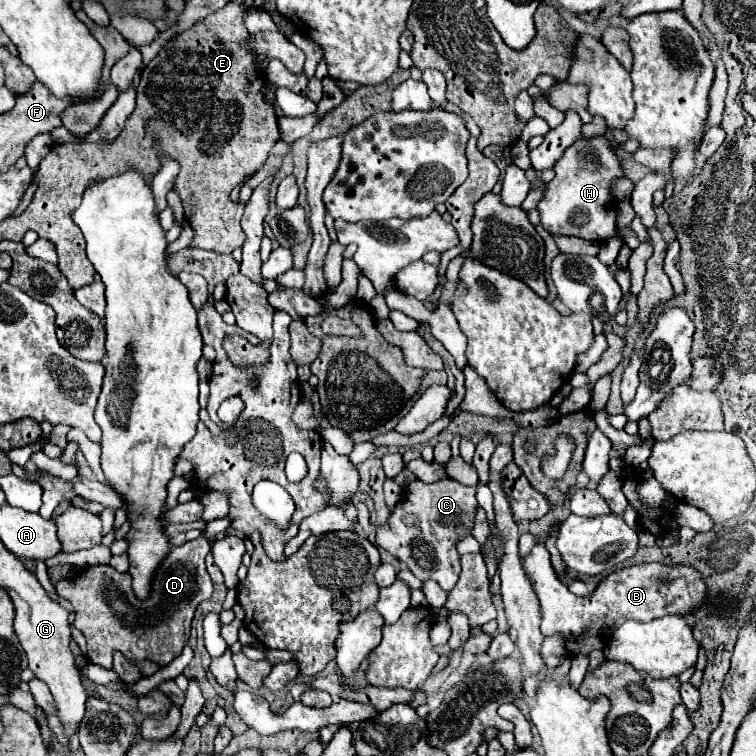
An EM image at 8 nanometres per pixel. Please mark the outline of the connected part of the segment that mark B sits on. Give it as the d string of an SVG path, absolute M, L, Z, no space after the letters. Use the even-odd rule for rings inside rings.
M544 543L534 545L534 549L522 559L522 569L528 575L540 603L542 633L544 635L562 633L566 637L570 657L576 655L578 651L588 655L594 649L602 649L612 631L620 627L620 623L624 623L626 619L650 621L664 615L684 615L694 607L698 607L698 603L702 603L706 595L706 585L696 569L686 565L668 567L668 565L644 563L620 569L608 575L592 595L576 597L556 577L556 571L550 563L550 553L544 547ZM584 627L590 627L590 631L584 633Z

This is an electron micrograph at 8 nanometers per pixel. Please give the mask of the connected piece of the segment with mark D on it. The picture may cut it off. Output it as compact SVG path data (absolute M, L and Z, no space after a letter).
M204 535L184 545L170 547L170 553L154 573L150 595L144 601L132 591L132 575L118 573L110 565L86 567L76 579L58 581L58 595L68 599L76 611L74 627L86 637L88 659L100 667L112 669L114 651L124 653L128 659L150 659L160 665L168 665L178 657L188 641L196 607L212 595L212 579L204 565L210 547L212 543L208 543Z

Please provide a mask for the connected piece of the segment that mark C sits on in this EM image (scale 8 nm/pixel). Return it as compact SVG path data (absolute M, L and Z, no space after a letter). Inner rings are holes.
M442 479L432 485L426 485L422 481L410 483L404 489L404 495L394 513L390 515L388 525L380 527L380 531L376 533L376 545L390 551L406 565L408 559L416 559L414 575L418 579L434 579L444 591L452 591L460 575L456 543L472 531L472 519L478 507L474 495L476 487L464 487L454 479ZM420 543L424 543L428 549L416 547Z

